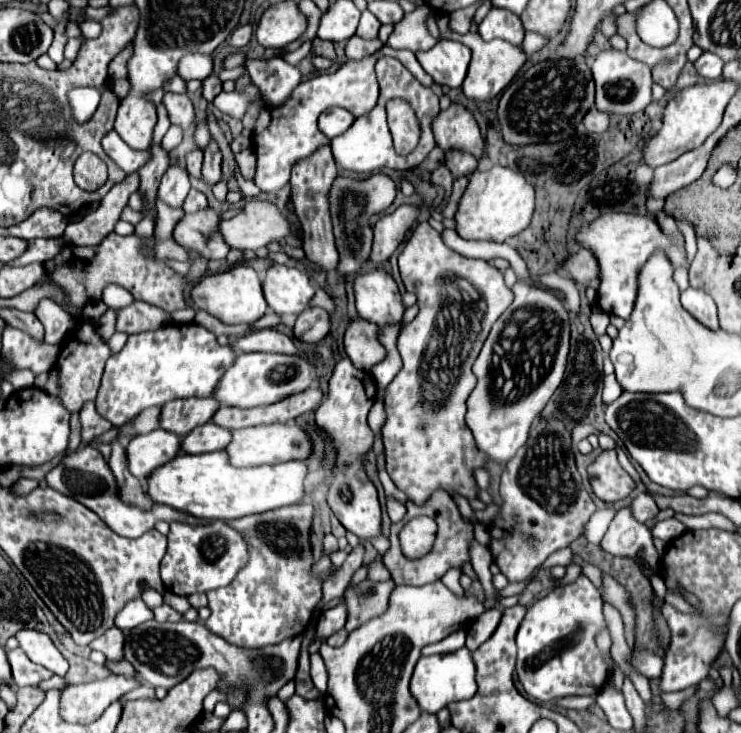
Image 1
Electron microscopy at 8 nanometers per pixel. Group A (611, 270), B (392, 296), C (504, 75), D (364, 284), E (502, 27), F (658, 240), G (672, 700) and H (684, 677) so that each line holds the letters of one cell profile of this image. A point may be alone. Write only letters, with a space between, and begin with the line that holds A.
A F
B D
C
E
G
H

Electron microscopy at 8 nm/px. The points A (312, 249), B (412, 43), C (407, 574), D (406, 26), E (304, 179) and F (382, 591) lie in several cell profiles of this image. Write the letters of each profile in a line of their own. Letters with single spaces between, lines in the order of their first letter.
A E
B D
C
F

